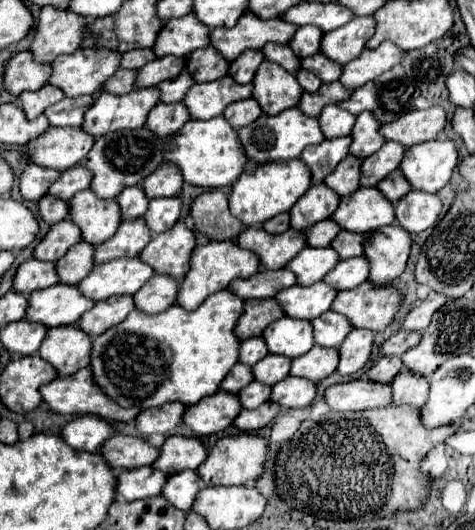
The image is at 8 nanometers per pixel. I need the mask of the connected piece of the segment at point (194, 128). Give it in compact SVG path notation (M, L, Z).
M219 115L207 121L187 121L181 133L175 133L165 141L163 163L173 163L179 167L183 181L197 187L221 189L233 185L243 171L245 153L237 141L237 131Z

